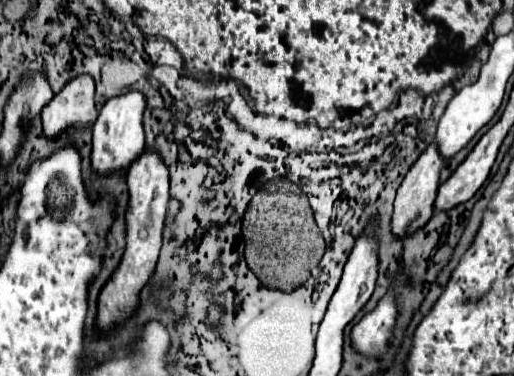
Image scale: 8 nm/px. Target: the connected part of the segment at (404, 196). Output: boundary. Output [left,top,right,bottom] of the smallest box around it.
[392,142,446,236]

